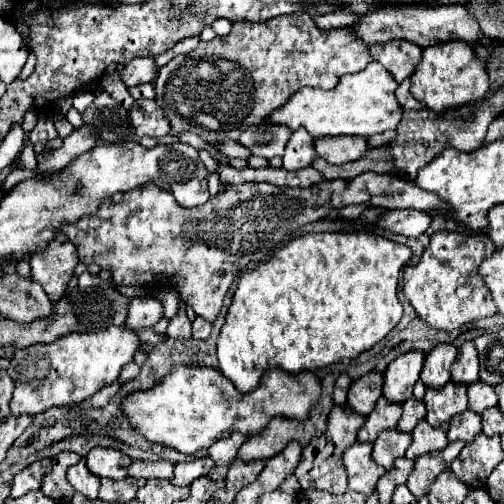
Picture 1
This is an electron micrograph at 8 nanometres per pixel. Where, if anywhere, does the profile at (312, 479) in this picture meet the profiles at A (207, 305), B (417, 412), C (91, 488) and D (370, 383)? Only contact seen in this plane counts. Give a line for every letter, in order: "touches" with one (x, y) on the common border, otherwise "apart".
A: apart
B: apart
C: apart
D: touches (355, 410)

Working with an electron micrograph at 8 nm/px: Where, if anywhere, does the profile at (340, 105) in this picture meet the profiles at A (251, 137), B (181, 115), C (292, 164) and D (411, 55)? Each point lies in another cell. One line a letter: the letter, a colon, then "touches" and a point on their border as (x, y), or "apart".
A: touches (280, 123)
B: touches (318, 87)
C: touches (306, 130)
D: touches (386, 70)

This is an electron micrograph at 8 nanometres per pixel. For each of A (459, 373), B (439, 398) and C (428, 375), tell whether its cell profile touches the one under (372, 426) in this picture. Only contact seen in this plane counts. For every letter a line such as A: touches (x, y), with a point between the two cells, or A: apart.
A: apart
B: apart
C: apart

